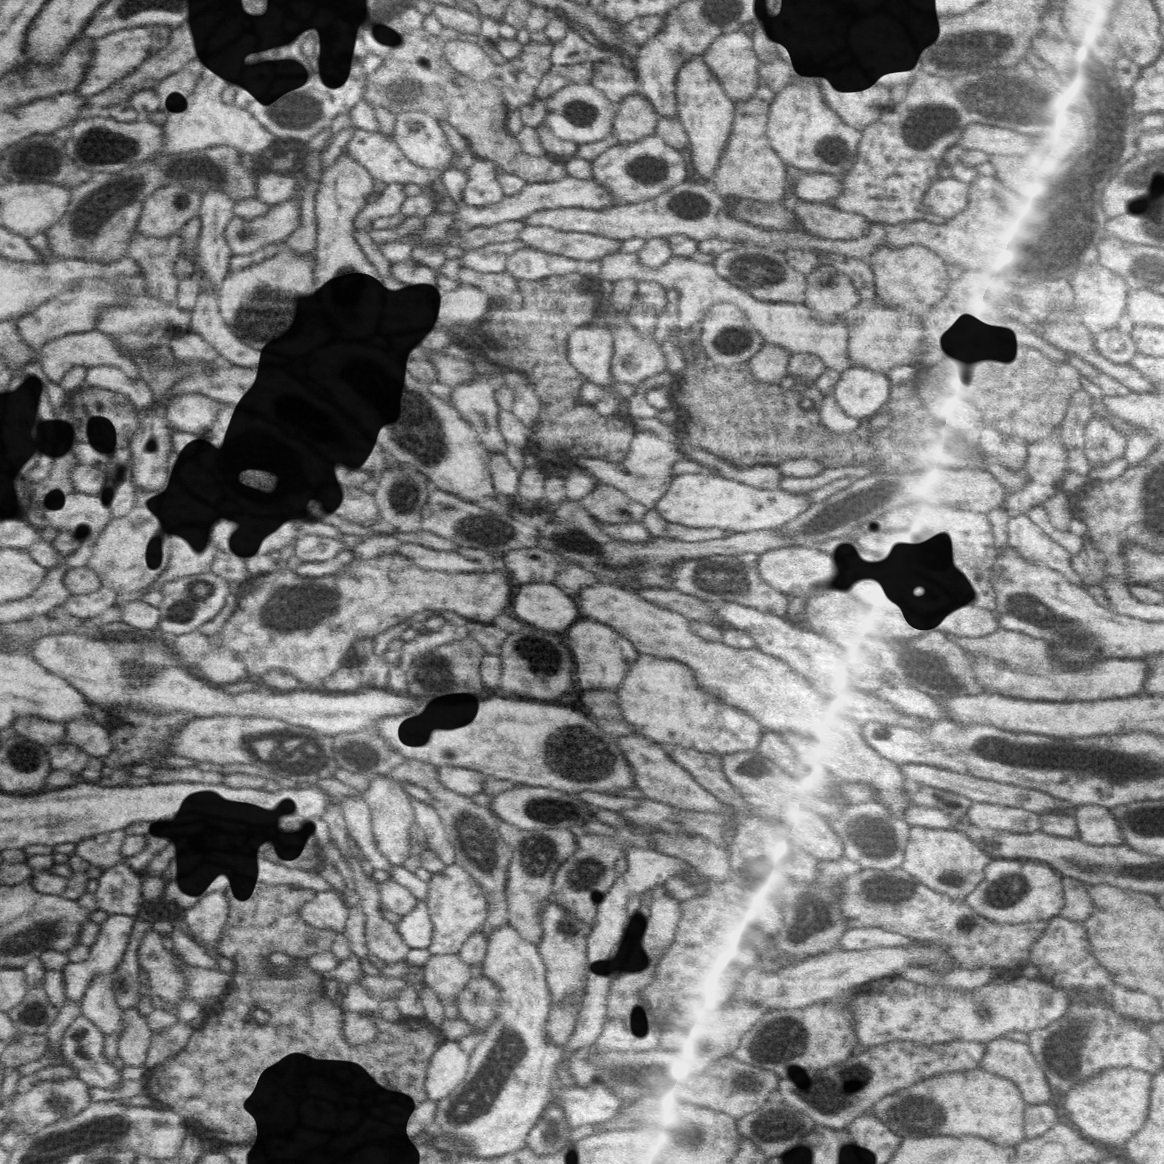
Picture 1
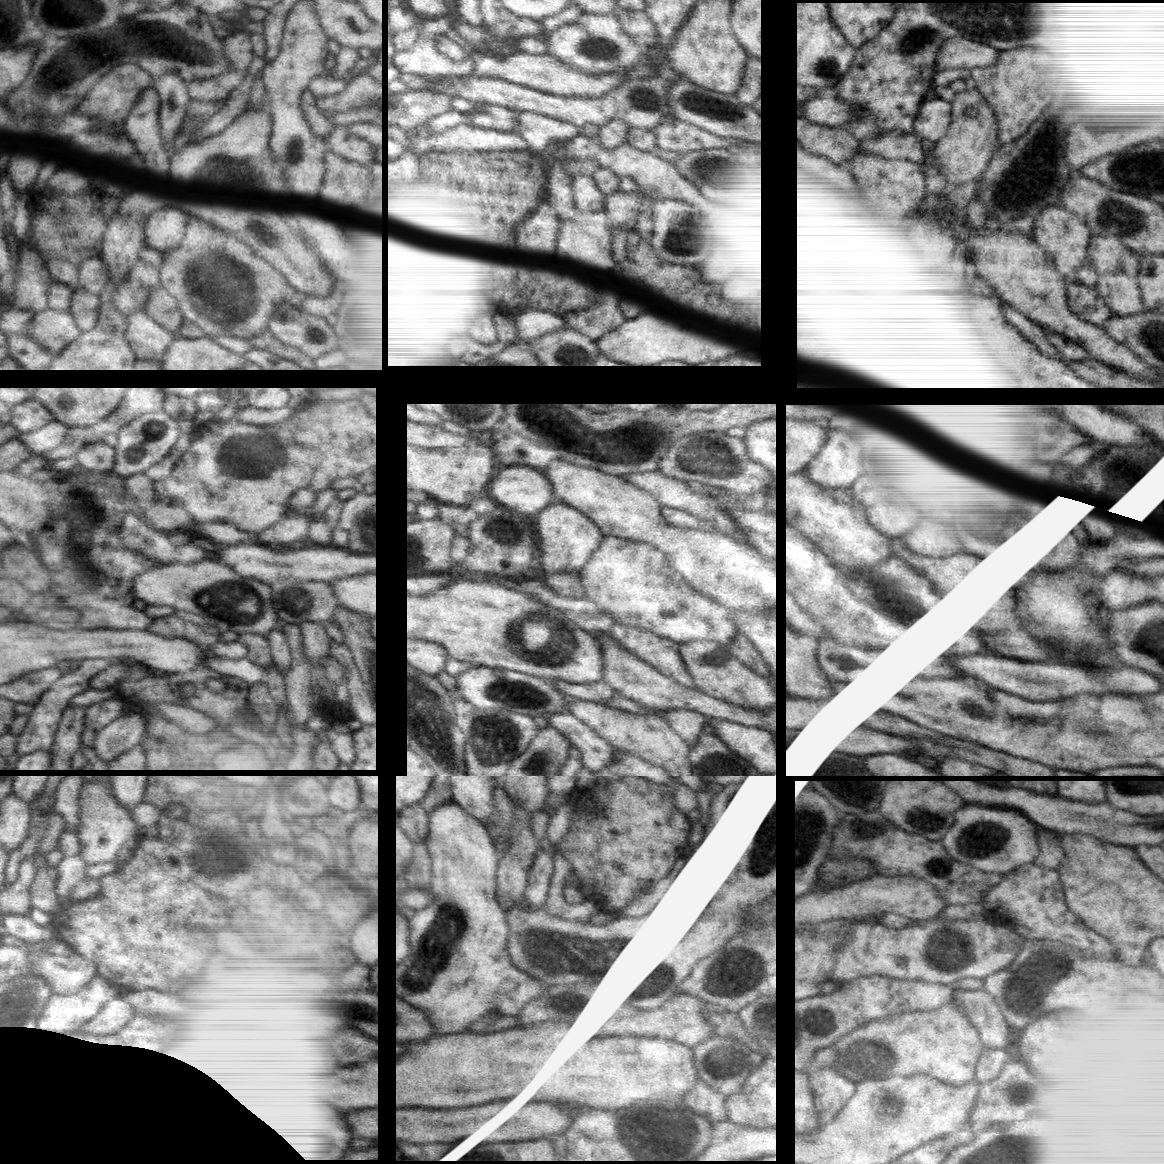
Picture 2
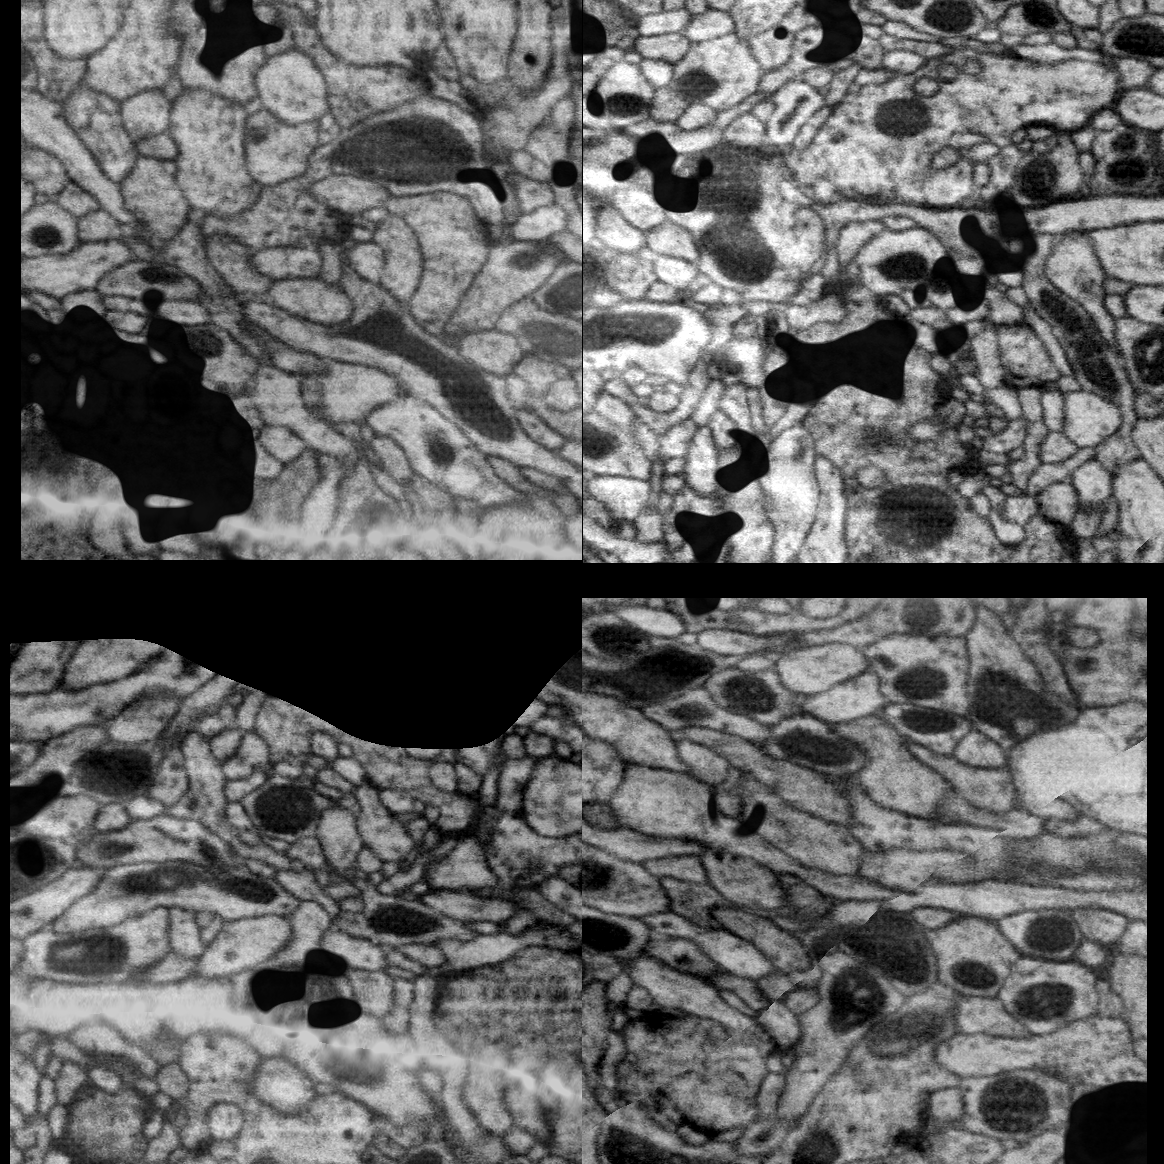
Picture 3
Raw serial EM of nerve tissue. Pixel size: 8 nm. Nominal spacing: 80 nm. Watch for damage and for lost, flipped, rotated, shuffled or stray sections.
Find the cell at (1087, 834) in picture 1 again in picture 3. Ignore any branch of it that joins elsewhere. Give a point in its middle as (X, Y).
(1142, 938)

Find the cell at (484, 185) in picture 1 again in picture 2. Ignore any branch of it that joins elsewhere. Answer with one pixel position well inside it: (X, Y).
(422, 58)

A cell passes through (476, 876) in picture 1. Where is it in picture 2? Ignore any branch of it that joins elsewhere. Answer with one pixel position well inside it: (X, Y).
(426, 708)

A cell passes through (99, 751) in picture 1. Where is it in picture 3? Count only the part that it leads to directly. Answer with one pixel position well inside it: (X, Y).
(670, 239)

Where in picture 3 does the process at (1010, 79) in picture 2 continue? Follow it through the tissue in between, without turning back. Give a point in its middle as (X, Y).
(454, 250)

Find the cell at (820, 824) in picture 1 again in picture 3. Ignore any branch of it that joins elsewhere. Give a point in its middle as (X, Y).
(782, 948)

